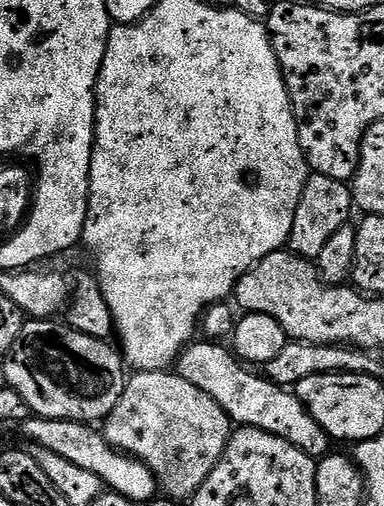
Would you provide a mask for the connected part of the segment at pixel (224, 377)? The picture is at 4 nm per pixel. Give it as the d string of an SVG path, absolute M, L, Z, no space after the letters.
M194 342L187 345L177 359L175 371L178 376L187 378L191 386L203 390L207 398L215 398L219 406L223 406L234 425L243 428L258 428L267 434L275 434L275 438L283 438L283 442L291 442L291 446L299 446L308 456L320 458L330 451L331 438L315 422L315 418L305 409L296 391L281 388L272 384L264 375L250 370L232 351L221 342Z

